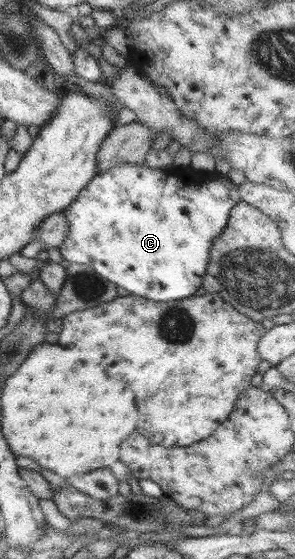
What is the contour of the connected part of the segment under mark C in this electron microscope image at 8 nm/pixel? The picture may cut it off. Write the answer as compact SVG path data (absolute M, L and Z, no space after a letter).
M121 163L115 165L112 169L95 175L91 182L79 192L79 196L68 206L62 210L62 215L68 222L68 231L65 240L59 247L66 264L75 262L83 264L95 269L105 280L125 288L130 294L149 298L149 300L157 300L157 302L169 302L169 300L177 301L193 296L202 286L203 277L206 275L207 265L210 259L210 250L213 241L223 234L227 226L230 212L233 207L241 201L238 186L235 184L229 187L224 181L217 180L214 175L203 175L201 179L195 180L194 185L187 185L179 182L175 172L164 171L162 168L150 168L145 164Z

